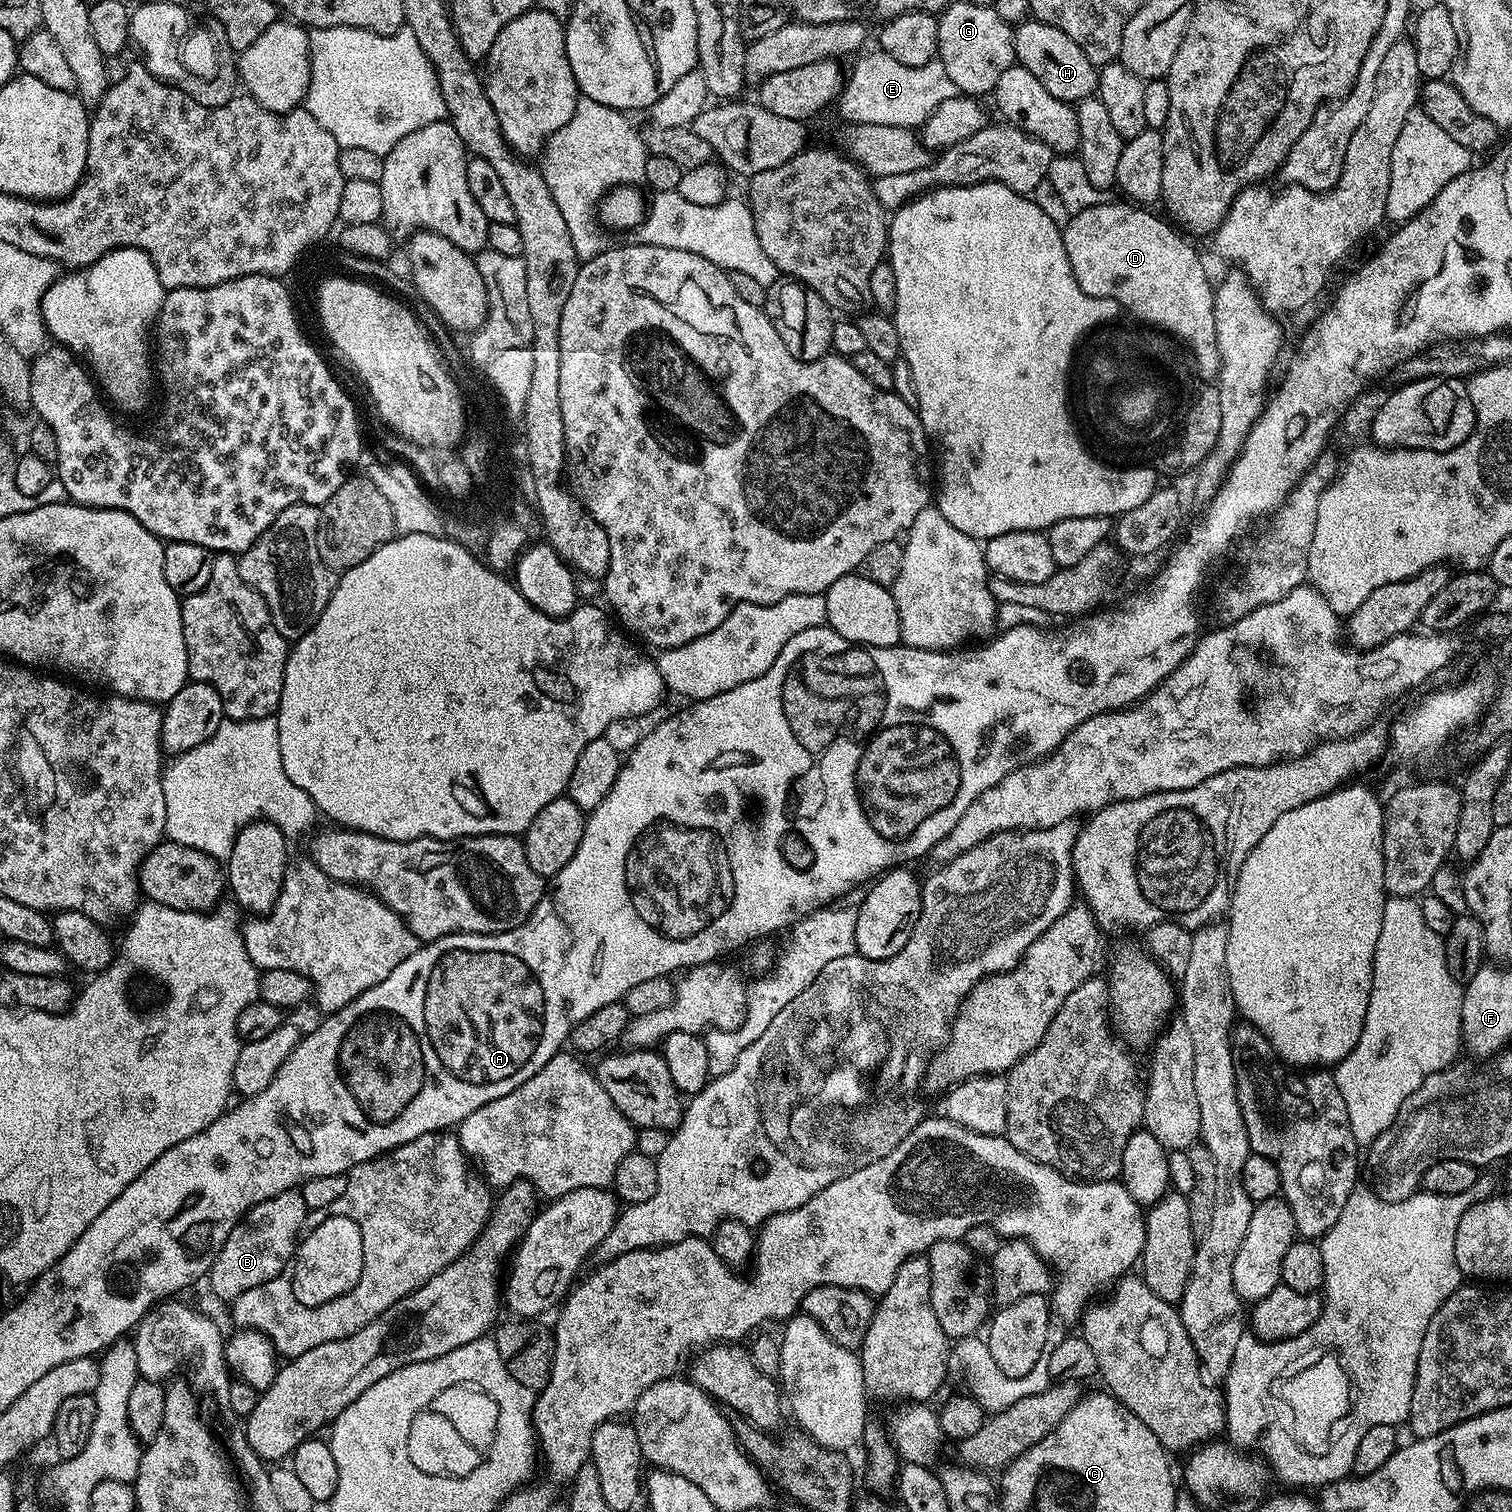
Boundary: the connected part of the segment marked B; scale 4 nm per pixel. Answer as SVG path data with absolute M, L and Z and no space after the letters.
M296 1190L283 1192L249 1208L219 1245L220 1249L215 1249L216 1257L214 1252L213 1260L210 1260L214 1274L206 1274L206 1278L230 1278L230 1302L246 1294L246 1290L254 1290L254 1286L262 1286L267 1280L273 1280L291 1261L309 1212Z

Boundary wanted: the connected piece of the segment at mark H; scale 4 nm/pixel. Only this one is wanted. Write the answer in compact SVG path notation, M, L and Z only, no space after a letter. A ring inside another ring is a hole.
M1029 18L1024 23L1015 25L1012 45L1016 51L1015 63L1030 70L1030 74L1034 74L1034 78L1038 78L1038 82L1042 82L1042 86L1046 86L1046 90L1054 94L1054 98L1079 102L1089 99L1096 92L1097 65L1092 64L1090 58L1082 54L1082 46L1078 46L1074 38L1062 34L1058 26Z

